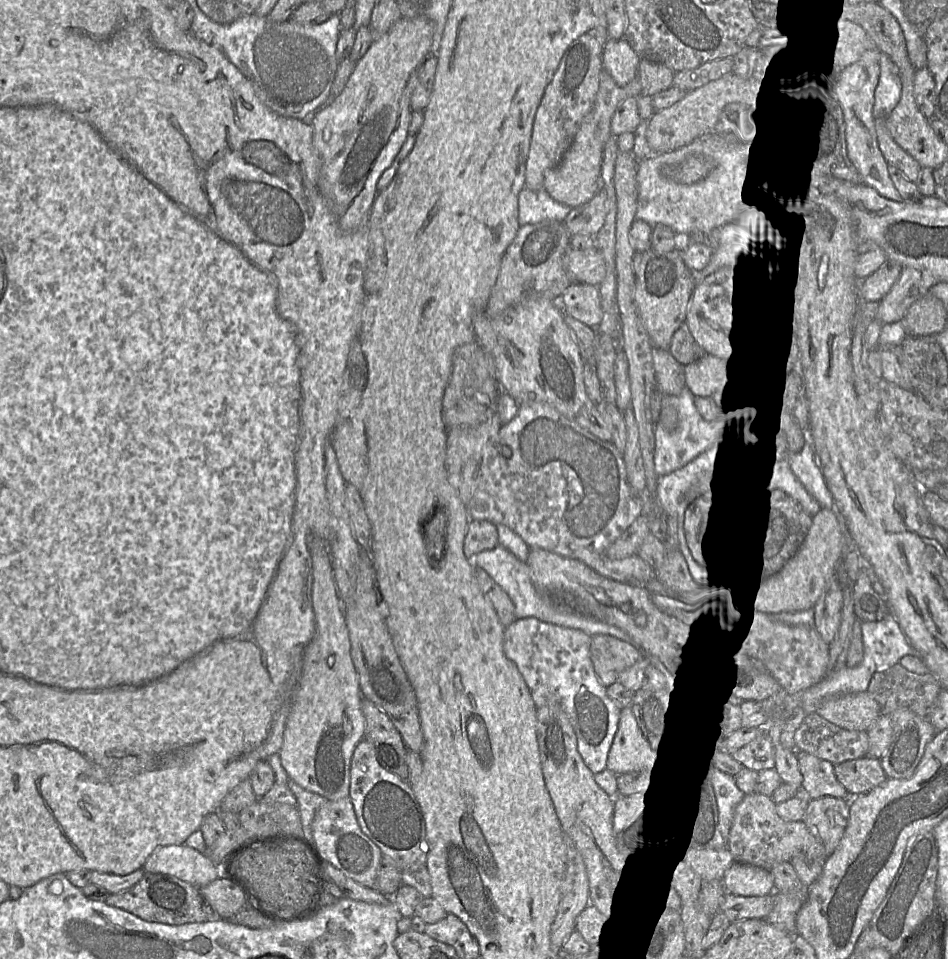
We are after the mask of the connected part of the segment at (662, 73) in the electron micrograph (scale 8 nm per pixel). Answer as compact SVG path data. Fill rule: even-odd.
M640 59L638 65L637 80L639 80L642 96L653 97L673 85L675 72L663 64Z

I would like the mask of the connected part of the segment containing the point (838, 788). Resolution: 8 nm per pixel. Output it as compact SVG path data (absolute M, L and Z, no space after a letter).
M795 751L803 776L801 792L809 800L832 796L851 801L852 796L837 780L834 765L803 751Z

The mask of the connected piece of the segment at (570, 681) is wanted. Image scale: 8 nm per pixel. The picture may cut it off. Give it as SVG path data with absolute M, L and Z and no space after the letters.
M521 618L505 627L503 650L522 675L536 707L558 702L574 729L577 749L593 774L606 769L621 710L608 697L591 658L592 637L582 630L536 618Z

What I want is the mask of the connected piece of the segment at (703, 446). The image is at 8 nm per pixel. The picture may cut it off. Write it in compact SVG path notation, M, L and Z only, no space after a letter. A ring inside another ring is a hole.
M687 385L676 397L680 416L679 428L675 432L669 433L661 426L655 425L654 465L655 472L658 476L667 475L681 469L688 463L713 453L722 444L722 434L719 430L719 426L713 425L705 419L696 407L694 394Z

